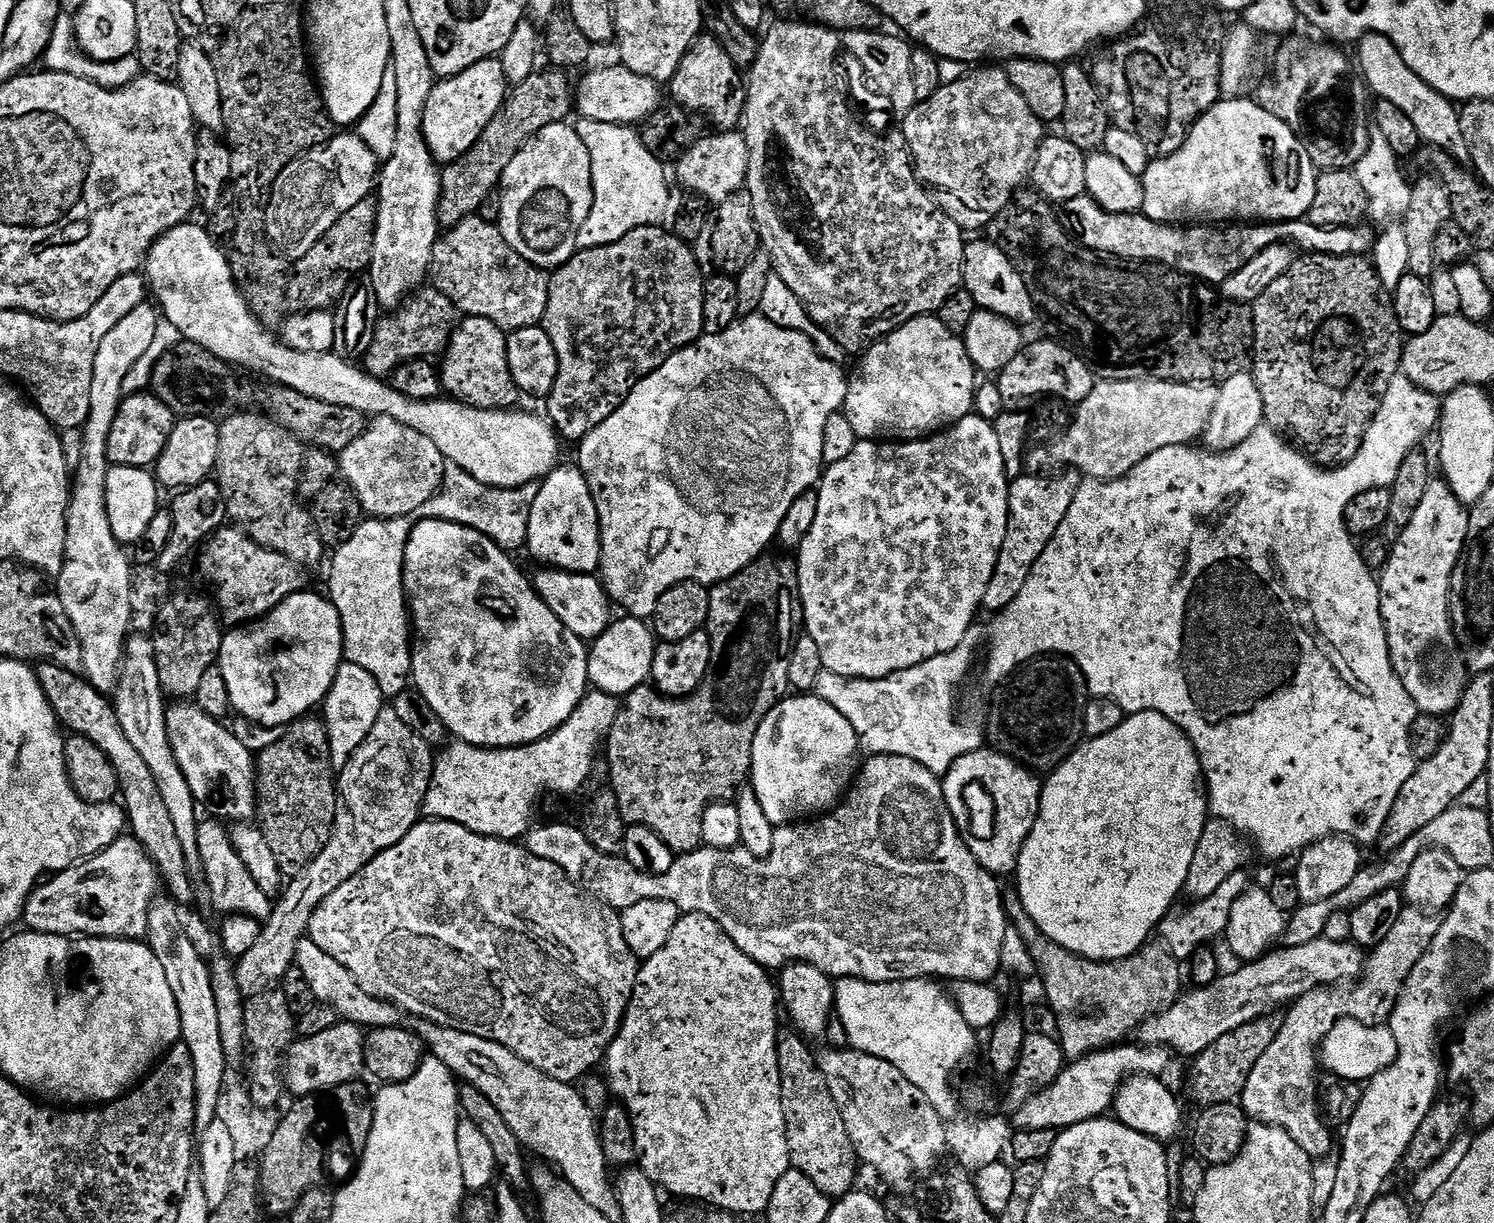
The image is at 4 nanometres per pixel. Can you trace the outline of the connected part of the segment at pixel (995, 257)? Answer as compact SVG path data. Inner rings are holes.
M984 240L965 243L963 287L971 294L977 309L993 312L995 316L1011 320L1017 326L1025 326L1038 316L1036 303L1026 290L1026 282L1022 282L1022 274L1018 274L1004 249Z

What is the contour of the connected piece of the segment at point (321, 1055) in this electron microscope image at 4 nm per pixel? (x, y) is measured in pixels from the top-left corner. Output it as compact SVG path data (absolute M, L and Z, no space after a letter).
M338 1022L330 1030L322 1030L322 1034L314 1034L297 1039L292 1047L288 1049L284 1057L284 1066L282 1069L282 1080L293 1092L296 1098L307 1098L315 1092L328 1094L332 1089L343 1084L355 1081L364 1071L364 1038L366 1032L359 1024L350 1024L347 1022Z

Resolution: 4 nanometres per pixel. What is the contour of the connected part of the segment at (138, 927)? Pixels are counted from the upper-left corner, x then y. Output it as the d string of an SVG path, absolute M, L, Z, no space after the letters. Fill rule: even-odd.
M125 834L119 840L115 840L104 852L93 856L91 860L85 860L75 868L68 868L64 872L57 872L47 882L41 883L29 896L22 920L23 923L28 923L25 925L31 931L41 932L47 936L69 938L77 936L140 942L148 935L148 911L153 900L157 899L161 888L161 878L151 858L136 839Z

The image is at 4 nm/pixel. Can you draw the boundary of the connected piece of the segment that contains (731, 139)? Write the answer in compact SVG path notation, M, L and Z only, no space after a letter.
M736 130L711 135L705 140L697 139L689 144L680 153L674 167L677 182L686 191L709 200L709 205L715 206L737 195L745 187L748 178L748 147L743 135Z

